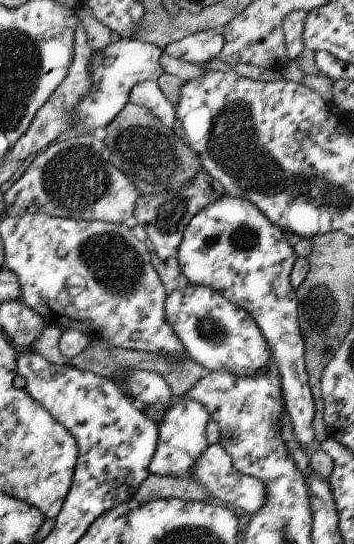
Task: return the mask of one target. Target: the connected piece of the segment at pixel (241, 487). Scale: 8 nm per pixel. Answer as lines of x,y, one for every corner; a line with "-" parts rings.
212,444
206,448
206,453
194,464
193,472
190,472
190,478
200,482
208,490
210,499
221,500
225,505
230,504
236,510
246,513
257,512
262,504
266,503
266,488
260,480
244,475
234,469
233,458
229,456
228,450
224,446

